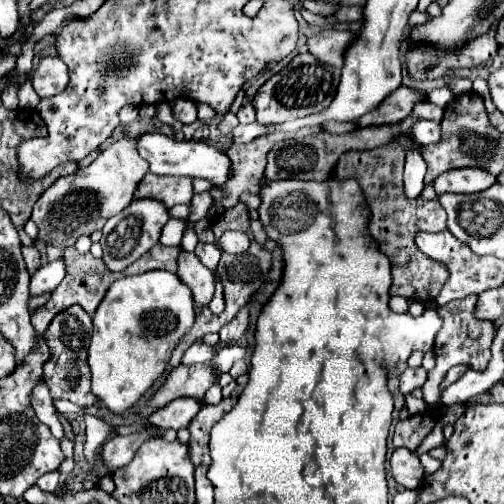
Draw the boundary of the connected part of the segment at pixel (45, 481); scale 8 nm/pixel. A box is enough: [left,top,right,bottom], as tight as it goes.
[36,471,60,492]

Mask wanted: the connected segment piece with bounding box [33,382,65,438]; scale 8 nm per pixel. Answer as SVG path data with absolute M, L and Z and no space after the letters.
M41 382L39 388L33 390L33 408L35 408L35 414L37 418L49 426L49 430L53 432L55 438L63 438L65 436L65 430L63 430L63 424L61 424L61 414L57 412L55 404L53 404L53 398L47 390L47 386Z

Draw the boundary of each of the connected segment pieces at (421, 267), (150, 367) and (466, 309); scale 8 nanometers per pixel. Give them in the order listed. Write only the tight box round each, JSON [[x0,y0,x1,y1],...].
[[333,140,447,302],[89,270,193,414],[423,296,495,404]]

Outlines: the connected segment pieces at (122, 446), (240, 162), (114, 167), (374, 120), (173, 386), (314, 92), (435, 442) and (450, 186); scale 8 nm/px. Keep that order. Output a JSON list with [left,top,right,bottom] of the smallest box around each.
[[101,426,177,472],[215,132,284,208],[31,136,149,248],[355,86,425,126],[141,364,217,416],[253,52,341,124],[417,424,443,454],[435,168,495,196]]

